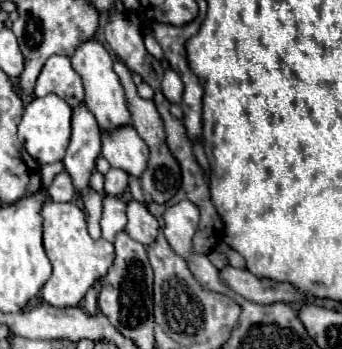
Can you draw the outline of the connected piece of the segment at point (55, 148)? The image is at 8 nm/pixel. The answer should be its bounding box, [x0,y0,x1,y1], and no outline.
[18,95,72,163]

